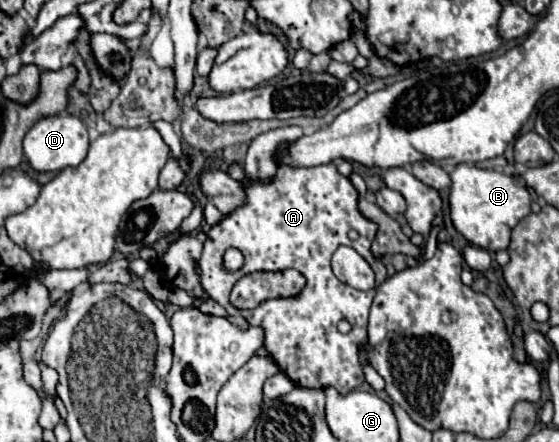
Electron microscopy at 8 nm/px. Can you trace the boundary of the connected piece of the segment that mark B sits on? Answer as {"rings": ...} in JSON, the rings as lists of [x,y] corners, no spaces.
{"rings":[[[461,163],[451,173],[451,193],[449,193],[449,207],[451,207],[451,219],[455,229],[473,245],[487,249],[487,251],[499,251],[507,249],[509,237],[513,227],[531,213],[531,197],[527,187],[517,185],[509,175],[479,169],[475,165]]]}

